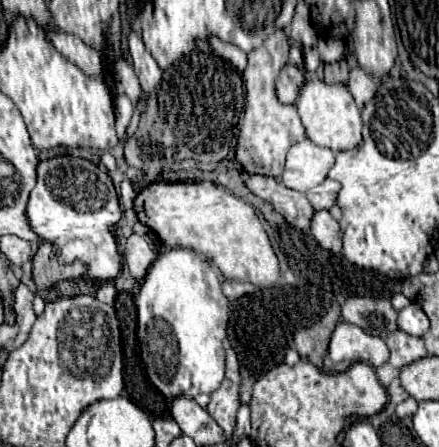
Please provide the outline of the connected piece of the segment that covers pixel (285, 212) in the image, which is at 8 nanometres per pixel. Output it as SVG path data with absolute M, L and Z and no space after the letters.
M252 176L246 186L256 196L270 202L286 218L290 226L296 226L302 232L310 232L314 208L310 206L310 202L302 192L290 190L270 176Z

